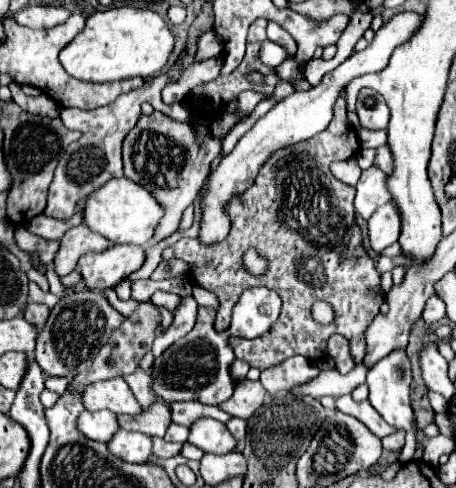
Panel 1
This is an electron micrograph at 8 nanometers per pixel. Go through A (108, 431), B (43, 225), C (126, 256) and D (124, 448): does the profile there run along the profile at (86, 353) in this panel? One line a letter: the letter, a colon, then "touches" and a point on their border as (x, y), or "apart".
A: apart
B: apart
C: touches (94, 290)
D: apart

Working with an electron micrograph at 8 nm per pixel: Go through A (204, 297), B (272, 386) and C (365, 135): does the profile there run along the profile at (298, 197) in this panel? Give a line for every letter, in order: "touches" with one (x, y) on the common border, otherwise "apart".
A: touches (213, 293)
B: touches (290, 357)
C: touches (358, 139)

